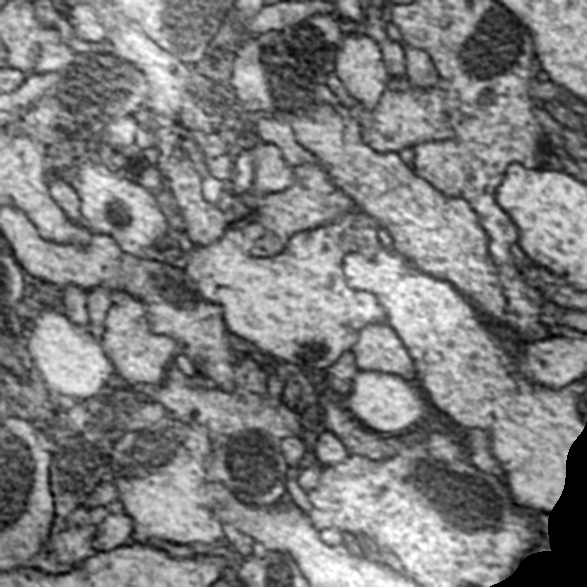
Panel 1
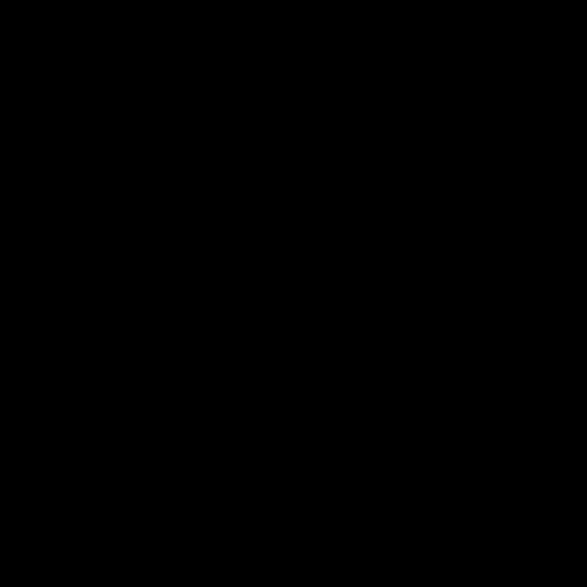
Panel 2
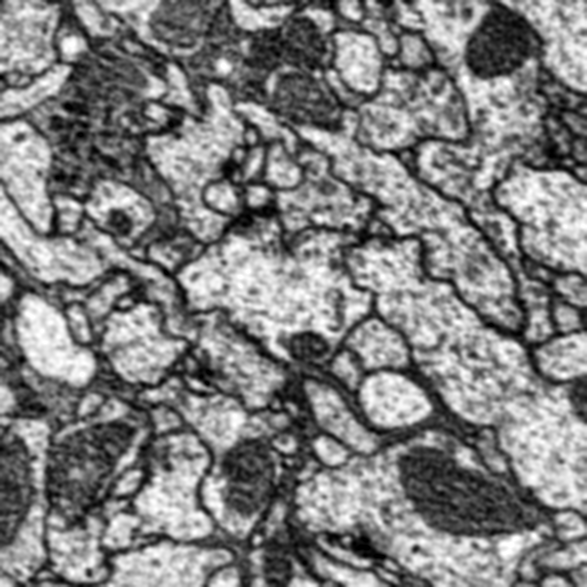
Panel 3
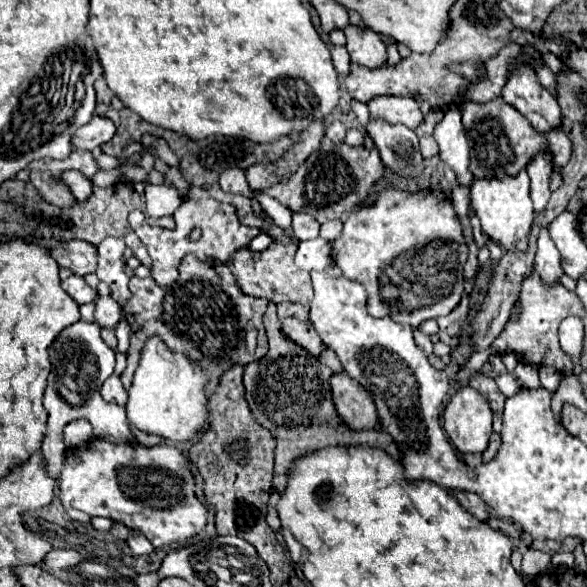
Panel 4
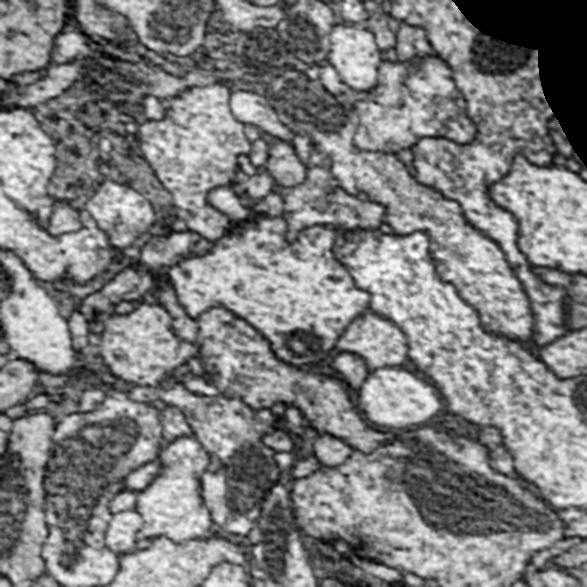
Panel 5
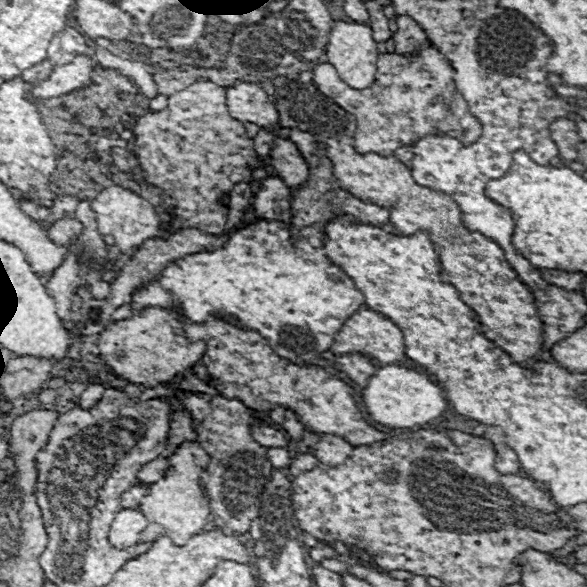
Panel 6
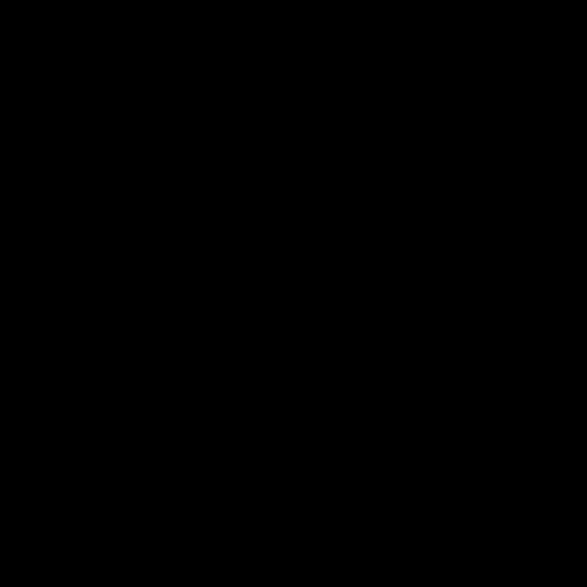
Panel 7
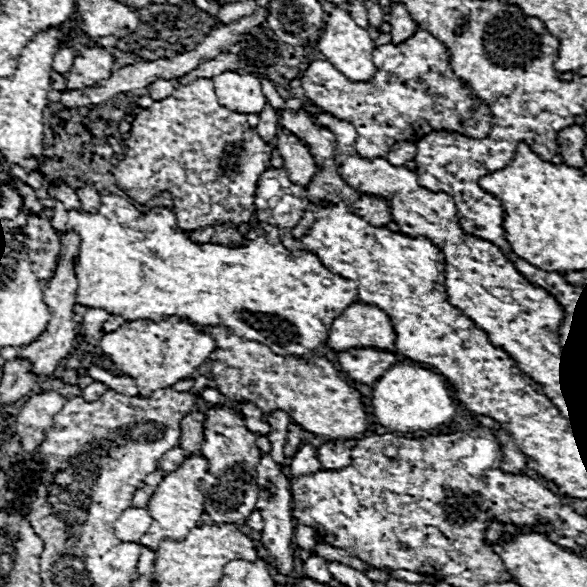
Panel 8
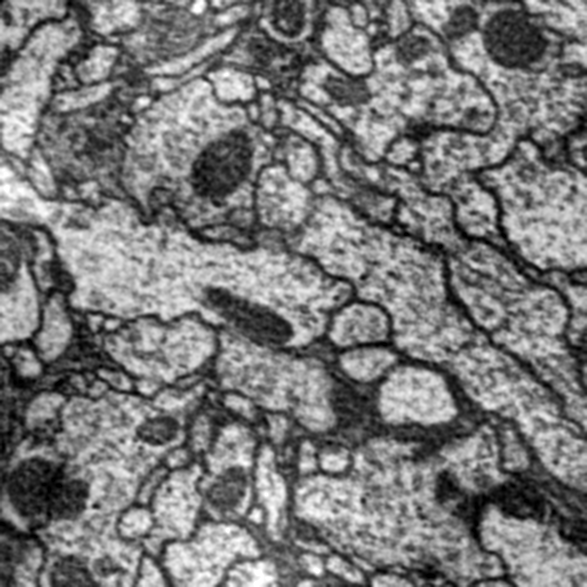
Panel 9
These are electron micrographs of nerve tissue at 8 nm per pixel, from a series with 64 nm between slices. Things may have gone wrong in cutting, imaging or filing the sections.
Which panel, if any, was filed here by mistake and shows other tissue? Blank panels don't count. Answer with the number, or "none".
4

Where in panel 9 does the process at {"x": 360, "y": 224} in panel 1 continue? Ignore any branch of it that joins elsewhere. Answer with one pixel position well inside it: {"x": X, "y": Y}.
{"x": 128, "y": 269}

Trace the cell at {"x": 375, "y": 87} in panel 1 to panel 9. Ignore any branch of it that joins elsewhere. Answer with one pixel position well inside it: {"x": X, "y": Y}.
{"x": 347, "y": 46}

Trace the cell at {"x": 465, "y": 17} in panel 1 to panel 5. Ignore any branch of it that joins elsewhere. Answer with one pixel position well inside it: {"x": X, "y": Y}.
{"x": 495, "y": 56}

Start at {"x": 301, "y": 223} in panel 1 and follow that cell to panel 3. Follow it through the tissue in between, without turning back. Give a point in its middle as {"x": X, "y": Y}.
{"x": 322, "y": 201}

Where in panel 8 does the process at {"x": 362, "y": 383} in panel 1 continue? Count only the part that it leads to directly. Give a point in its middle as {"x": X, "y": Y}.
{"x": 407, "y": 399}

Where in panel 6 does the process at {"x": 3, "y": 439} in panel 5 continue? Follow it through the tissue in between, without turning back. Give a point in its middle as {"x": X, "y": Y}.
{"x": 0, "y": 451}

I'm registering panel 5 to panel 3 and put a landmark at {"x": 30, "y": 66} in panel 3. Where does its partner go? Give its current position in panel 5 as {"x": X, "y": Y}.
{"x": 30, "y": 66}

